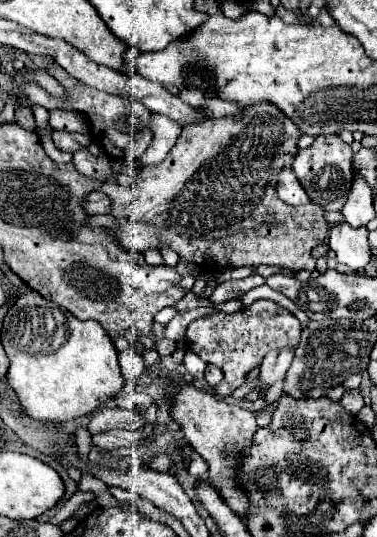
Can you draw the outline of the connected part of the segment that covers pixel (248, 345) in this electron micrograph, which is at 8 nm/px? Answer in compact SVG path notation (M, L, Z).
M255 301L245 311L227 315L227 313L215 313L207 315L203 319L193 321L187 327L187 345L193 349L205 363L213 363L223 369L225 379L217 383L215 393L221 397L229 397L237 387L241 387L247 381L249 371L261 365L263 357L271 349L283 349L283 347L297 347L301 335L299 319L289 313L285 307L273 303L273 301Z

